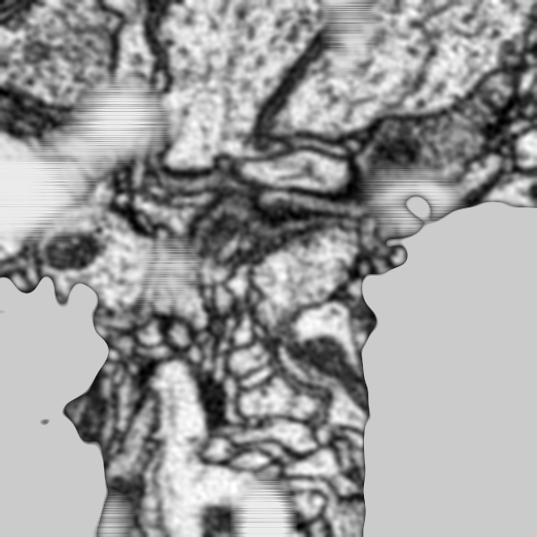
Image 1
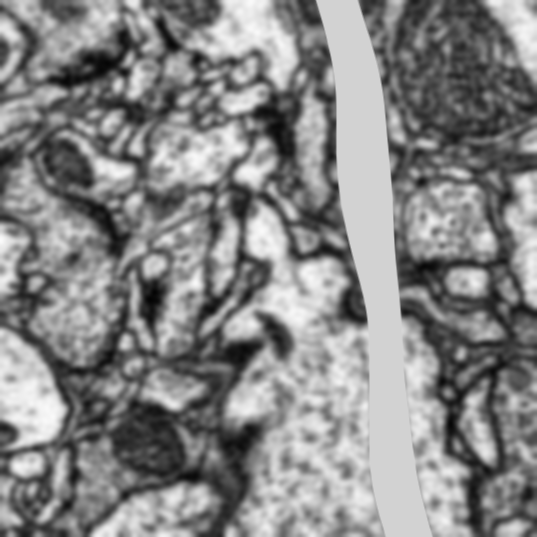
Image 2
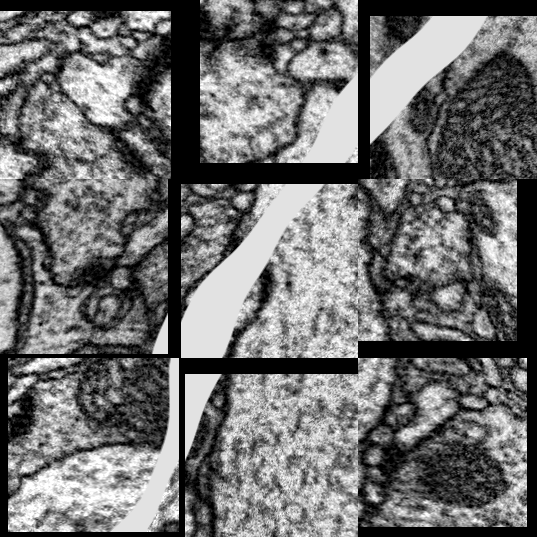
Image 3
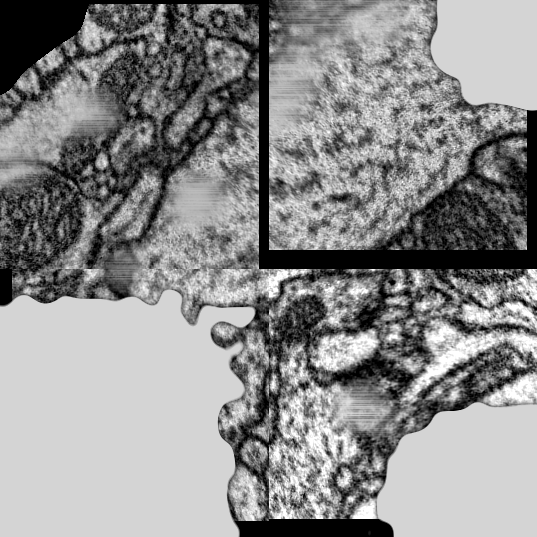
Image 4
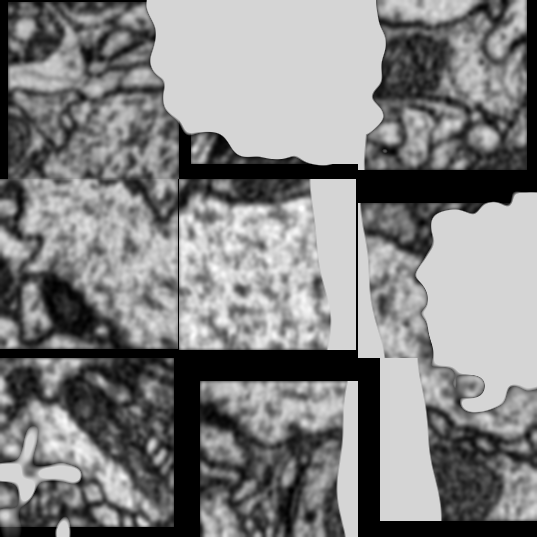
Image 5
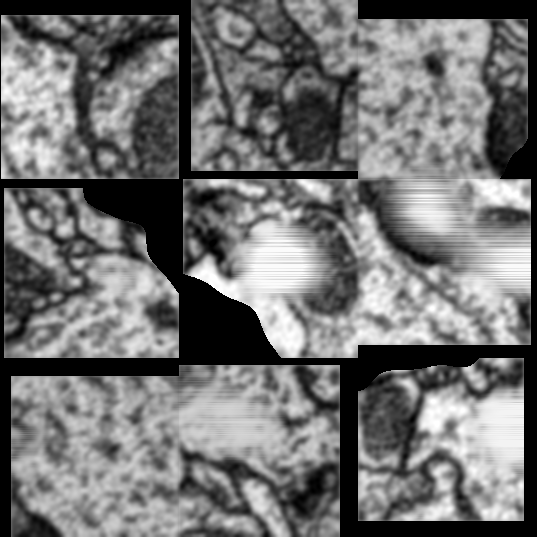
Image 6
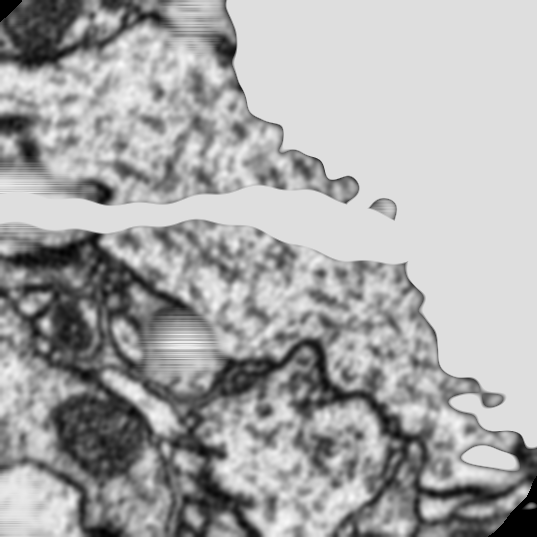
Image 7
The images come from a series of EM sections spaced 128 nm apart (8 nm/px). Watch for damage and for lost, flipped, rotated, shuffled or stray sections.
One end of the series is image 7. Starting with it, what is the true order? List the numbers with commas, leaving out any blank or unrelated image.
7, 6, 5, 4, 3, 2, 1

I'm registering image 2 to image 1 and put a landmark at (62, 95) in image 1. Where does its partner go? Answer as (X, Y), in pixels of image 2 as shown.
(536, 384)

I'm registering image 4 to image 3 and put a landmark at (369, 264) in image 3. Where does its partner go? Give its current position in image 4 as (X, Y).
(184, 171)

